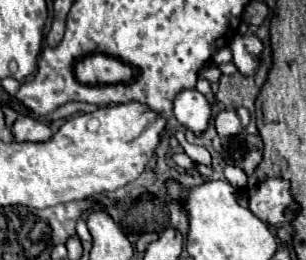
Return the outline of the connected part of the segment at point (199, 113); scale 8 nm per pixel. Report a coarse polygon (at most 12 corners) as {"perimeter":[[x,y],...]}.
{"perimeter":[[197,89],[175,99],[175,119],[195,135],[211,121],[211,103]]}

